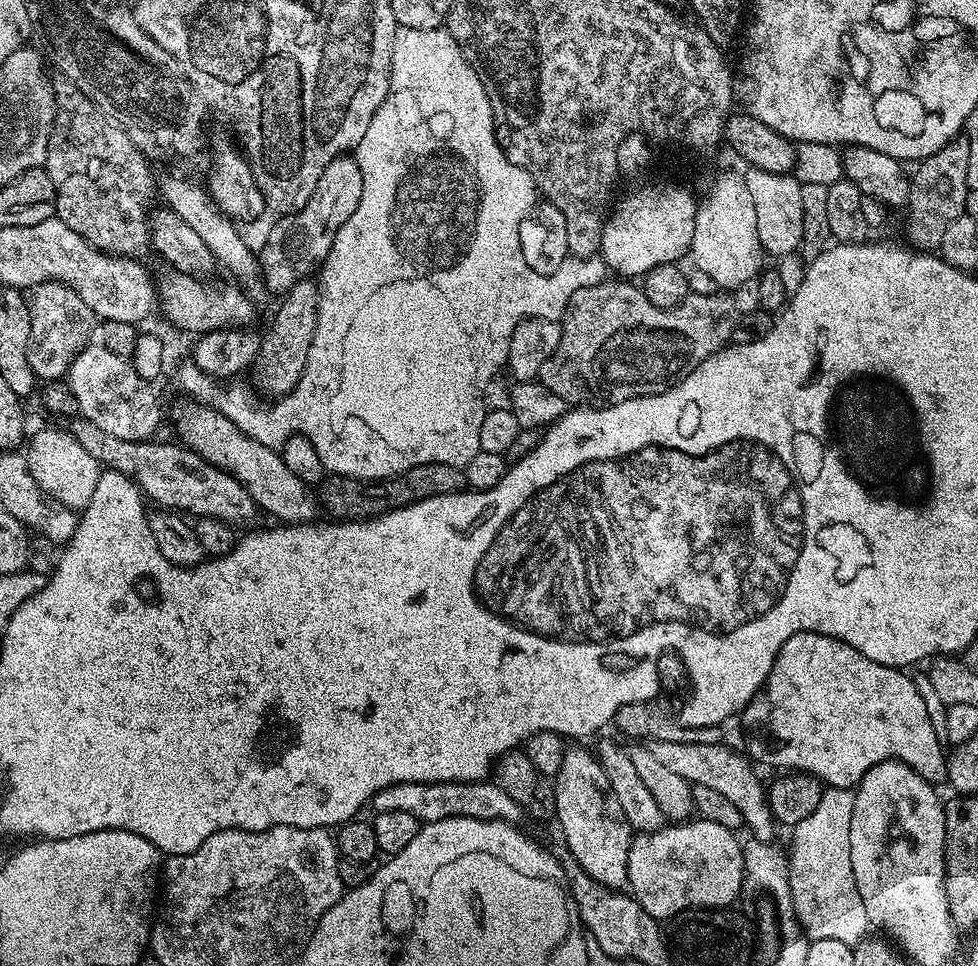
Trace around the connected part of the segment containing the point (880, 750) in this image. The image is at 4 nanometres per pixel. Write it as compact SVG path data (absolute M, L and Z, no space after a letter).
M799 632L794 634L780 647L778 658L774 658L774 666L770 670L763 688L745 706L742 719L744 719L744 736L748 739L748 749L746 749L746 752L753 761L759 762L761 760L764 764L773 764L774 767L780 768L776 770L795 770L809 773L829 788L855 789L856 785L860 783L860 779L870 769L887 760L901 760L903 764L913 768L923 780L927 780L933 786L939 785L939 780L941 783L948 774L945 745L935 736L935 728L931 725L926 704L922 700L921 694L915 688L913 677L907 671L891 668L890 666L882 666L882 662L873 662L871 658L866 658L866 654L854 650L854 646L850 646L846 642L826 634Z

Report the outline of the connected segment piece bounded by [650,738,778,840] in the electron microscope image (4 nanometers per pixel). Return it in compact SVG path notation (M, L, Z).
M656 738L651 741L650 747L657 762L663 762L674 774L678 774L689 784L701 784L710 786L710 790L718 790L742 814L747 831L755 839L772 840L778 825L766 799L765 781L760 781L756 777L753 761L747 755L735 752L732 748L727 748L727 743L719 744L699 744L698 742L674 742L663 738Z

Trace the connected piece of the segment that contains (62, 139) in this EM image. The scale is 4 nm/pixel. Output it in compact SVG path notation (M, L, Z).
M61 79L55 85L56 117L52 123L52 131L48 133L48 156L44 159L43 169L50 174L56 191L56 217L74 234L82 234L86 242L90 242L101 252L109 252L112 256L140 258L140 255L150 248L150 233L148 218L150 207L148 199L154 196L154 178L149 161L136 149L134 142L119 124L108 120L103 111L96 107L77 84Z

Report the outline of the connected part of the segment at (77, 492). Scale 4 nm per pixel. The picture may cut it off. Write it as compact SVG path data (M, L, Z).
M44 428L27 441L24 457L31 476L39 488L56 503L73 510L83 510L96 489L98 465L94 458L72 437L71 431L60 428Z

